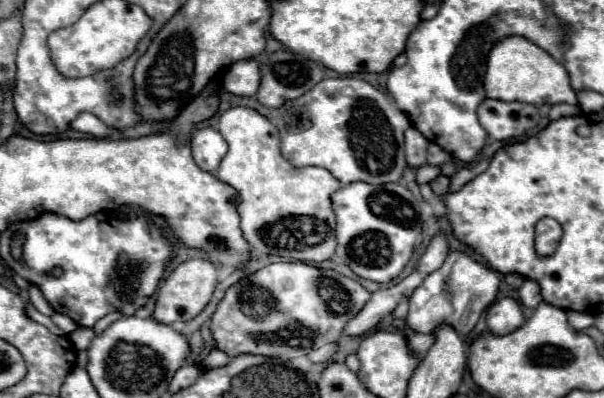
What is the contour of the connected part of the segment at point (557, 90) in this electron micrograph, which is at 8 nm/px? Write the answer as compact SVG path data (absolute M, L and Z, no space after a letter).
M508 36L492 46L486 62L484 90L488 98L512 102L530 102L530 104L578 104L576 92L570 88L570 78L562 64L558 64L546 50L526 40L524 36Z

